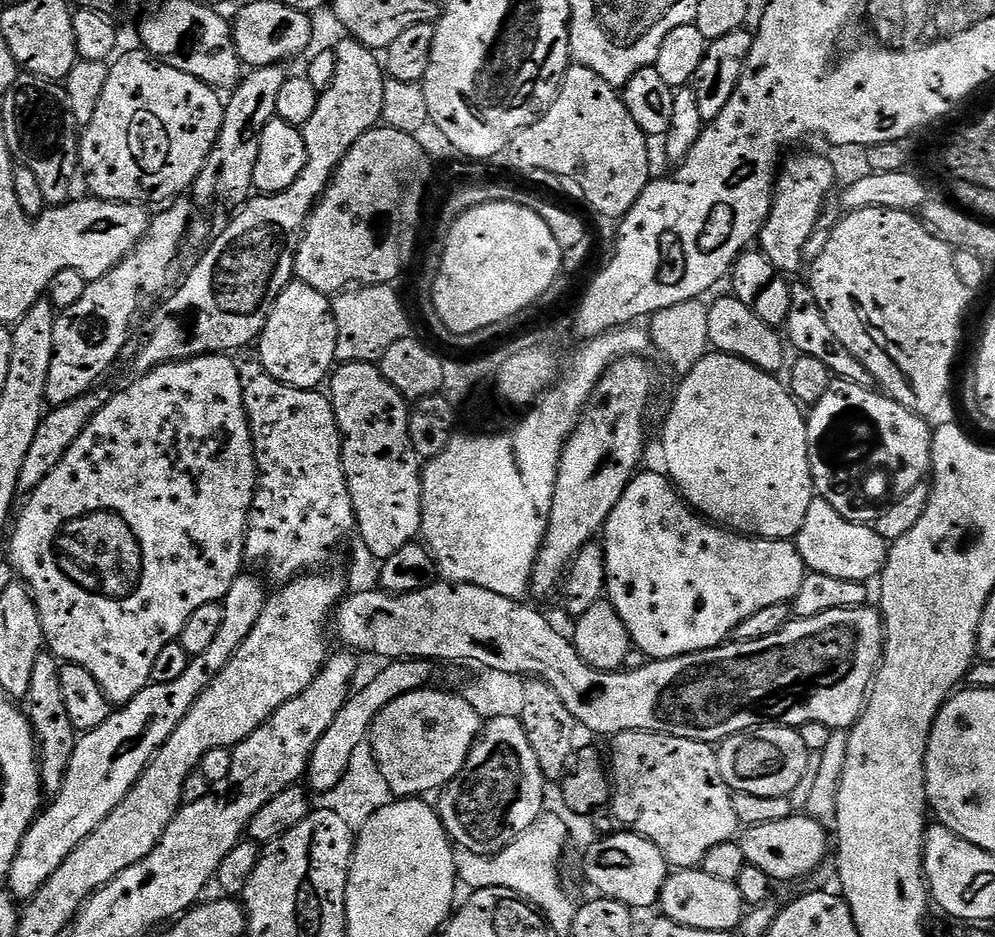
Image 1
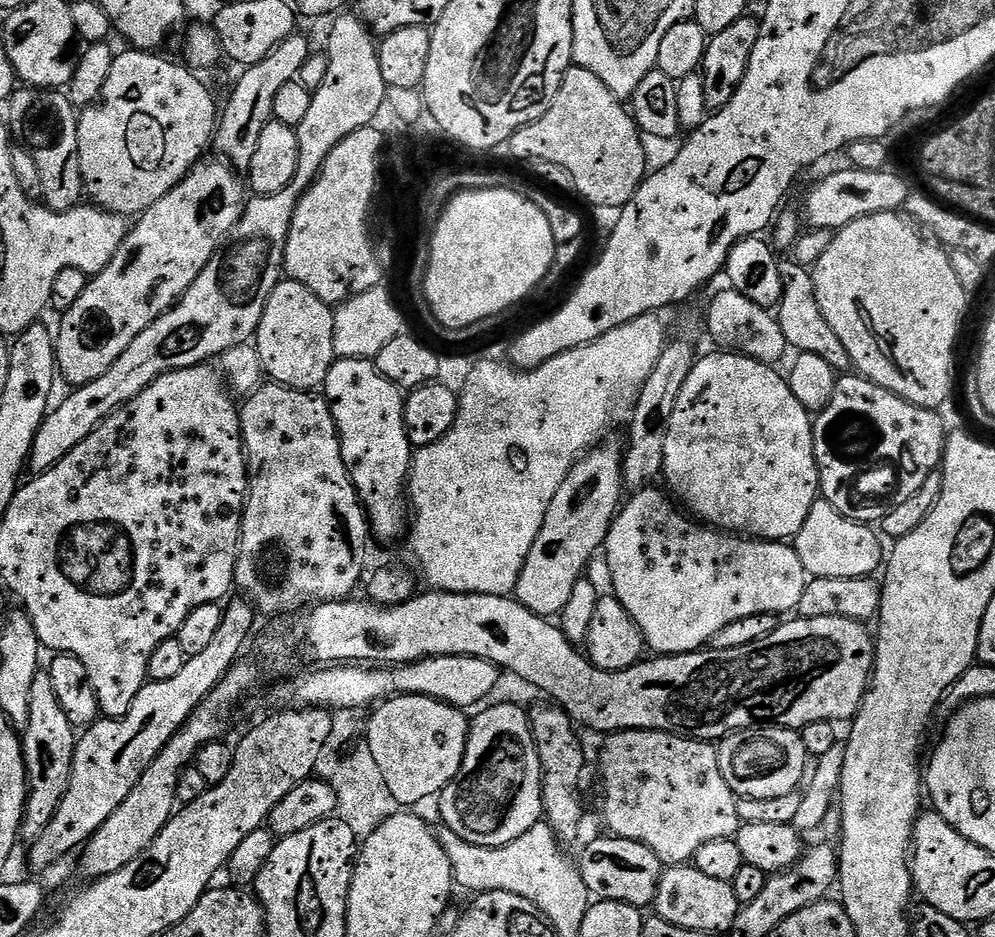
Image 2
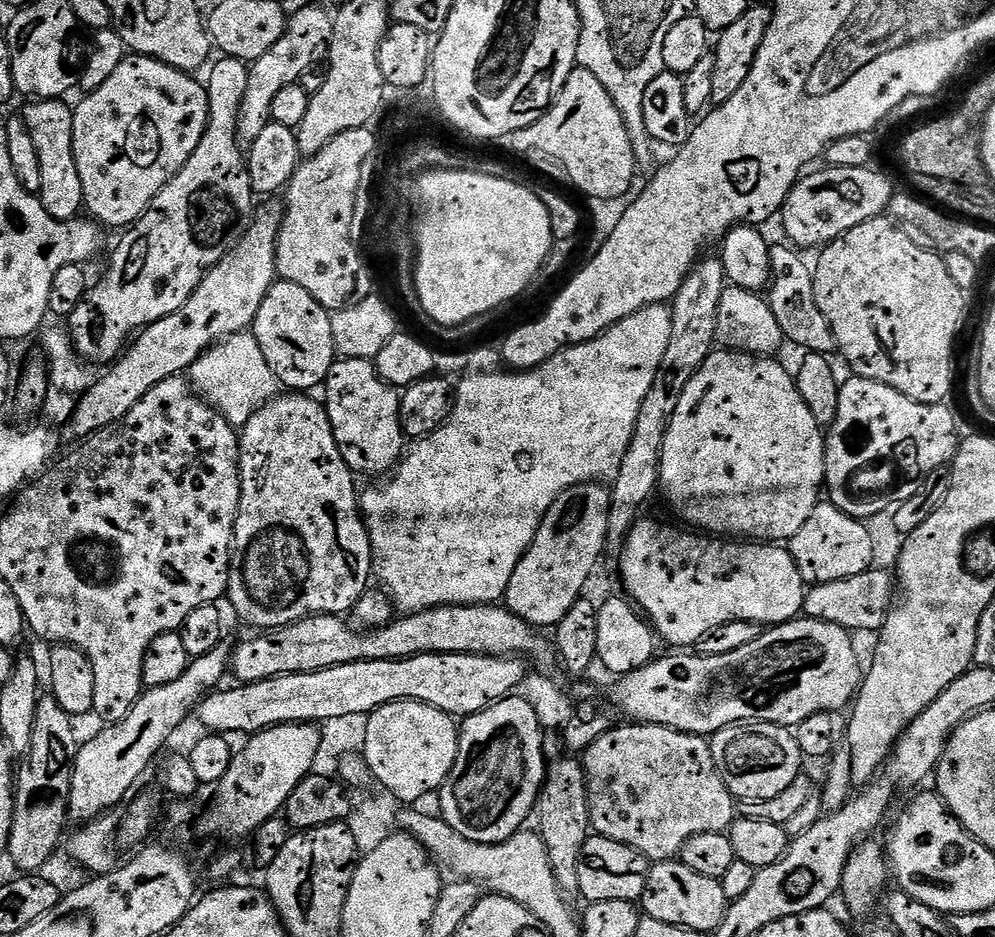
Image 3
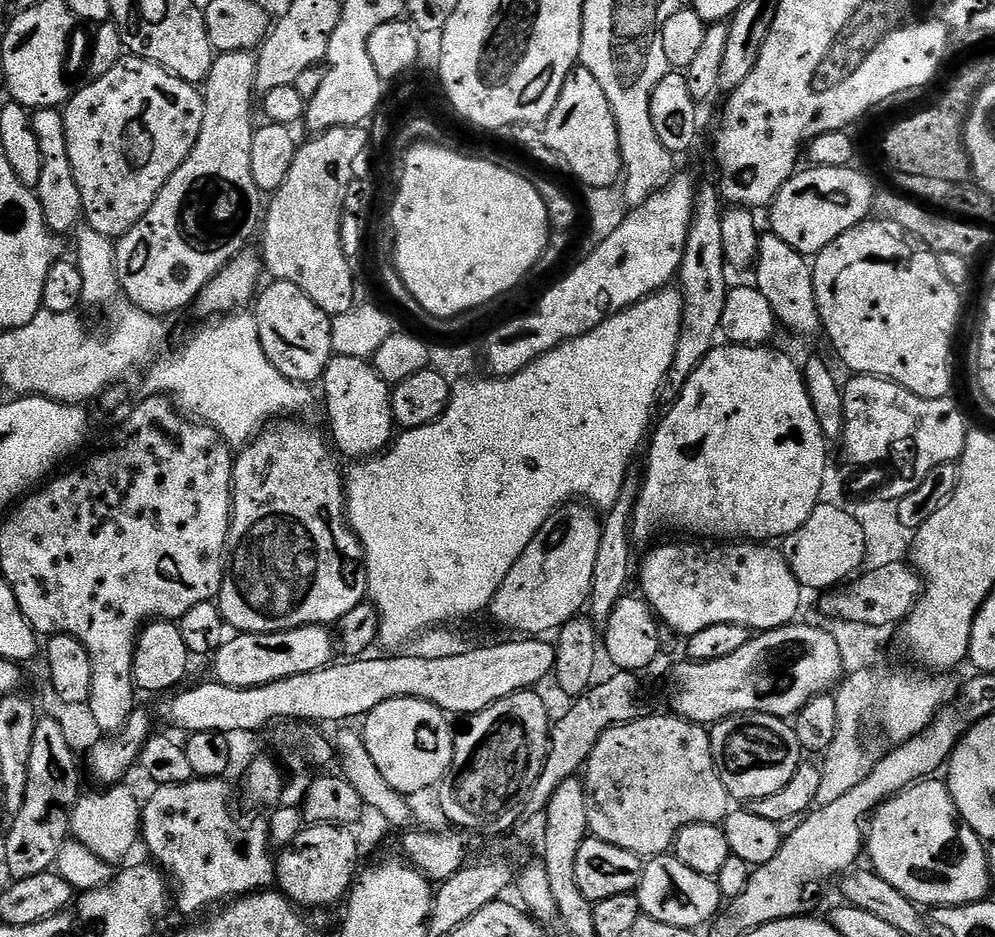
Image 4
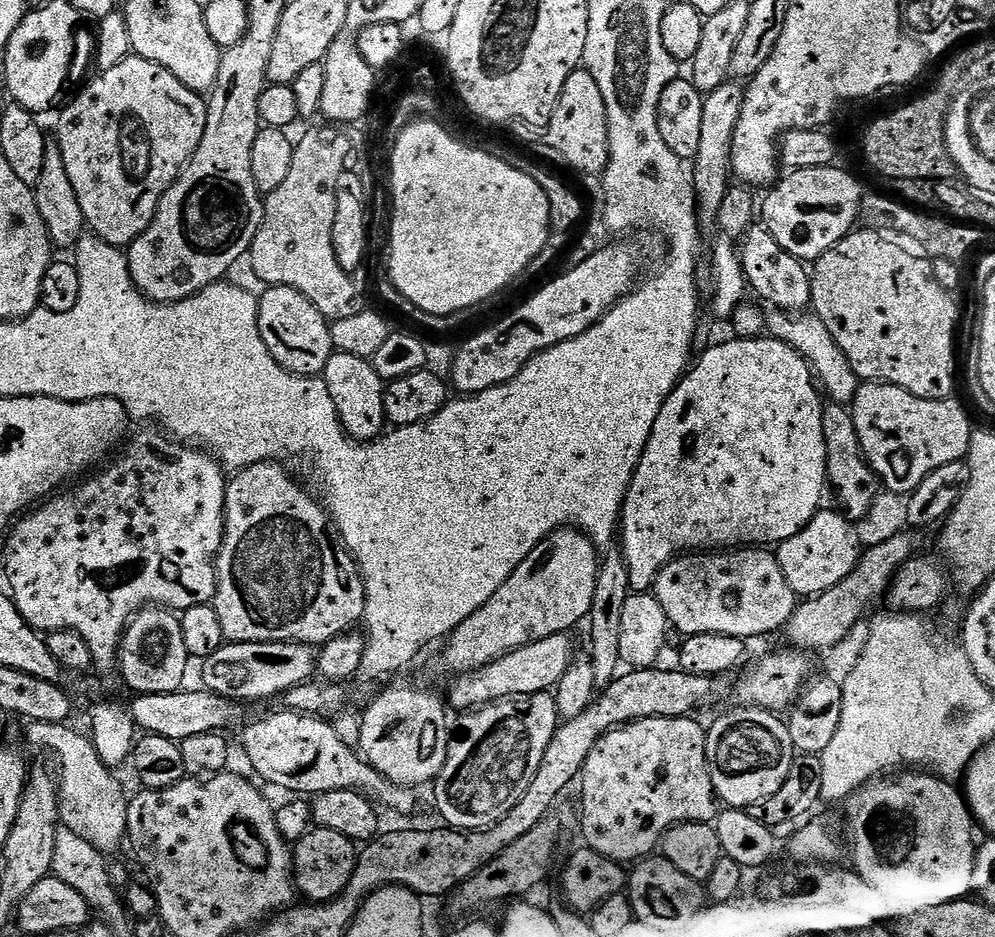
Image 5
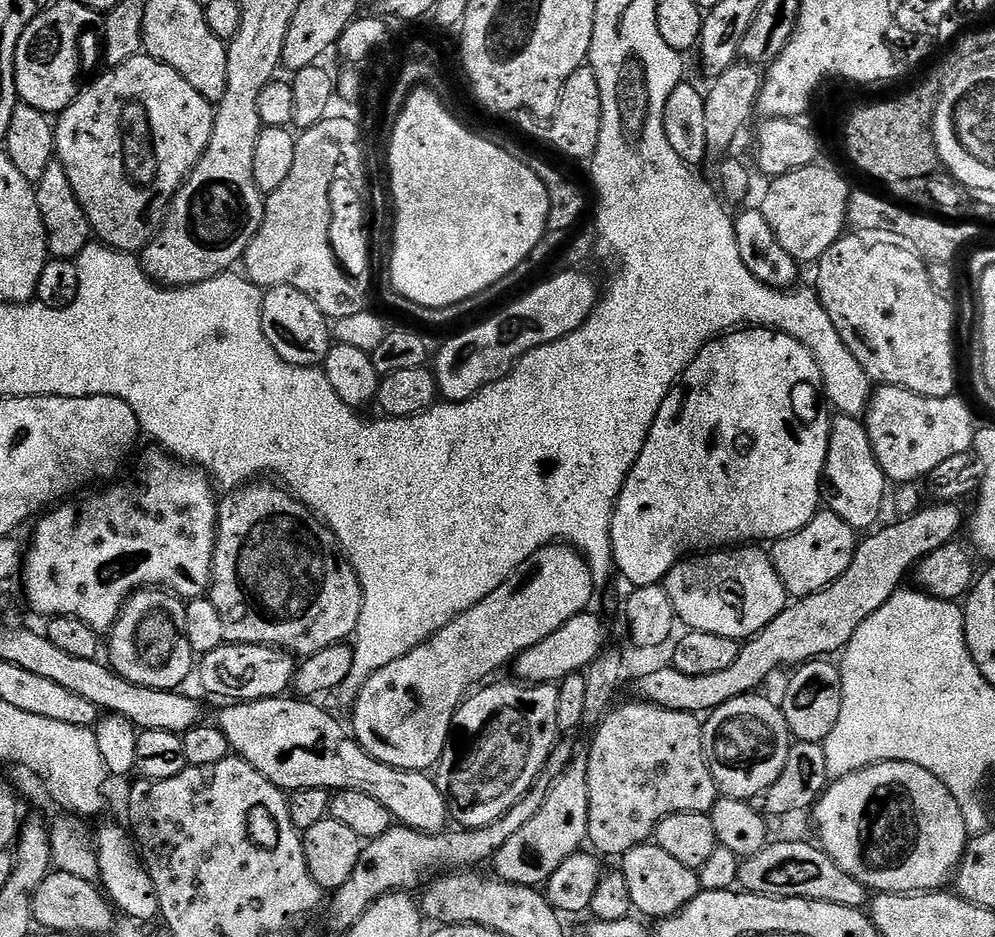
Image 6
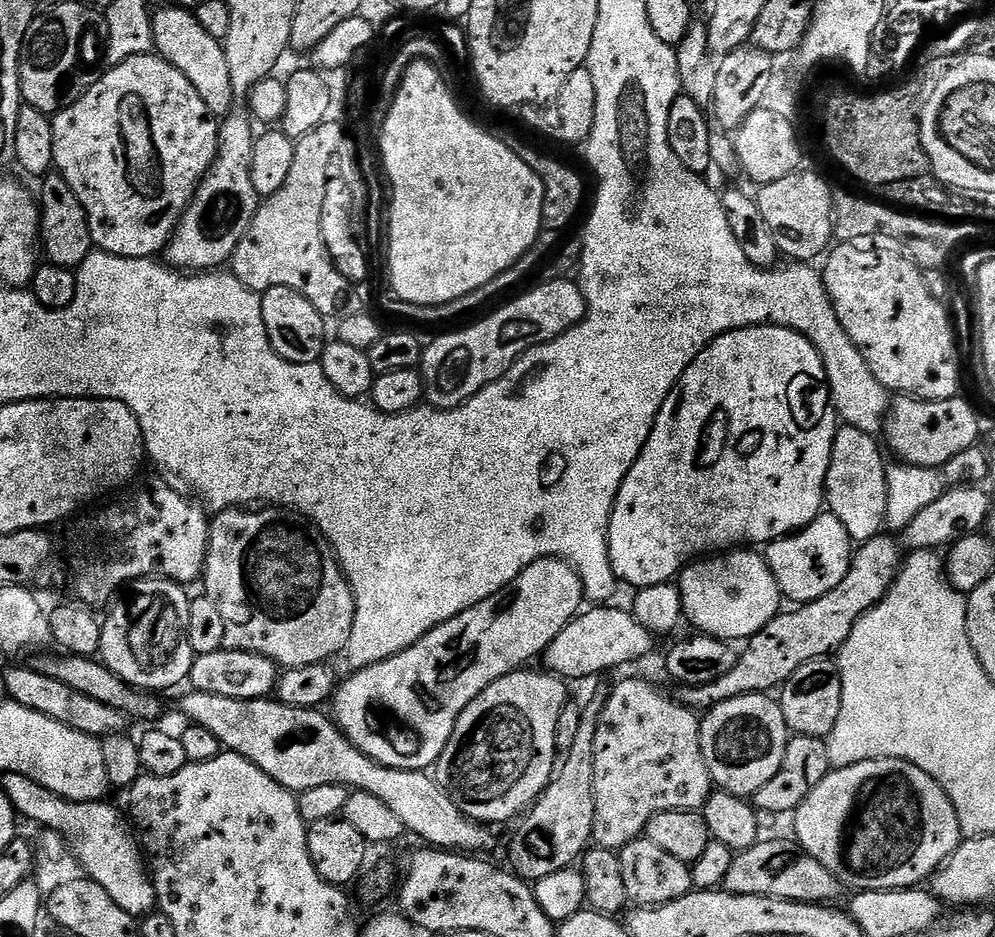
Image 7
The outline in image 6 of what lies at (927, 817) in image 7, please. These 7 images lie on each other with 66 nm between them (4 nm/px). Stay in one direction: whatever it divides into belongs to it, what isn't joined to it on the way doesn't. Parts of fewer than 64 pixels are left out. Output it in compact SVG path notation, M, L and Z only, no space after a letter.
M887 760L833 779L810 816L816 819L819 847L876 894L943 889L959 869L970 839L954 794L914 762Z

